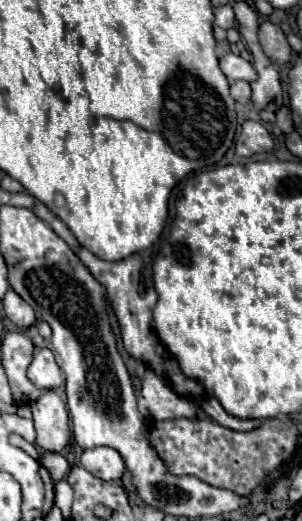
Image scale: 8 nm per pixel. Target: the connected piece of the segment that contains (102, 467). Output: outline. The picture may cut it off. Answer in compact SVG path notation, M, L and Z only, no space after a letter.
M114 448L84 450L82 466L100 480L118 480L126 470L124 458Z

